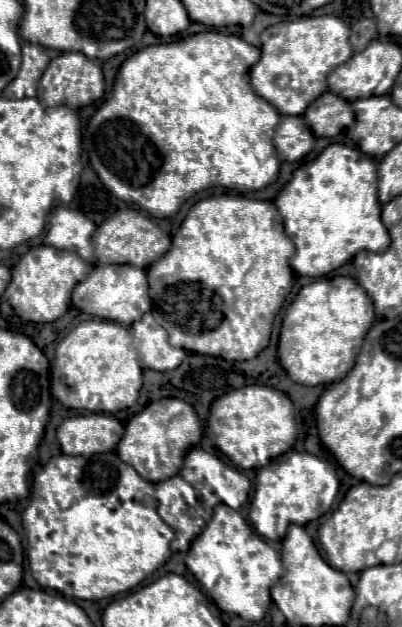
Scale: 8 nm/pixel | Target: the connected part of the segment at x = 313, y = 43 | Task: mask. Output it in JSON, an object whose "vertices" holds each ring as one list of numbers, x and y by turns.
{"vertices":[[303,16,297,20,279,22,261,34,261,42,261,58,251,68,251,86,261,98,273,104,279,114,303,114,311,100,319,98,327,90,327,74,353,56,353,48,349,44,349,26,337,16]]}

